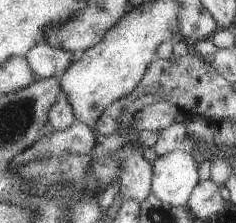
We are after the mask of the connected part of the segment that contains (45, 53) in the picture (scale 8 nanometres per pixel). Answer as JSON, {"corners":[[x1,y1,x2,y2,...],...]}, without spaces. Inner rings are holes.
{"corners":[[41,43,28,50,26,58,31,64,32,74,37,80,49,77,61,78,70,66,76,61,78,55,70,53,64,48,52,48,50,44]]}

